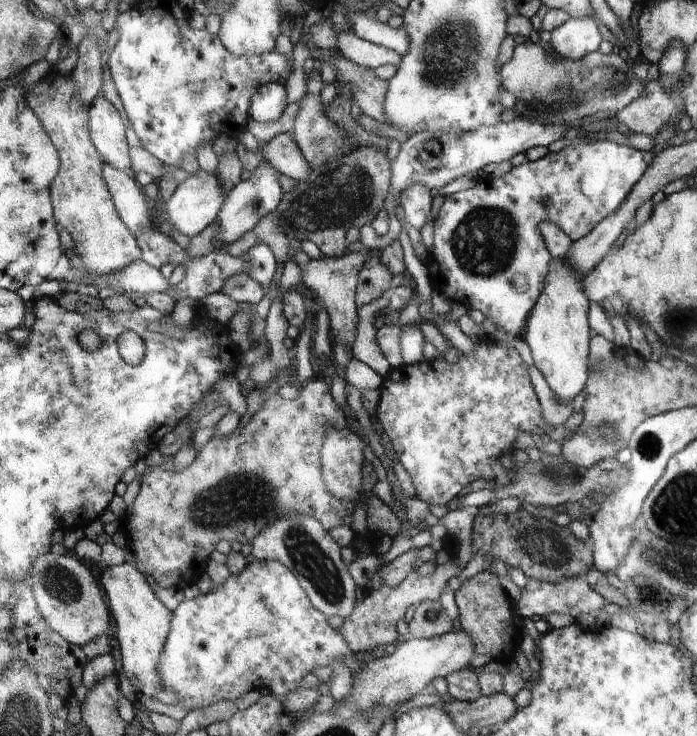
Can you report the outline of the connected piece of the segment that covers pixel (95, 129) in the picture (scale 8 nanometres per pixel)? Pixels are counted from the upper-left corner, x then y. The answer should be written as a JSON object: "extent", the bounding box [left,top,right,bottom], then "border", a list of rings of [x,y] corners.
{"extent":[90,96,132,170],"border":[[[106,96],[98,97],[91,107],[90,125],[92,138],[105,160],[114,168],[130,170],[132,154],[126,136],[126,122]]]}

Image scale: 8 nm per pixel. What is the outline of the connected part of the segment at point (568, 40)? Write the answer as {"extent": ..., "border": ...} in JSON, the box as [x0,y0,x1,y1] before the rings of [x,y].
{"extent":[549,18,602,60],"border":[[[571,18],[552,30],[549,40],[554,52],[562,58],[580,60],[598,51],[602,43],[598,25],[593,18]]]}

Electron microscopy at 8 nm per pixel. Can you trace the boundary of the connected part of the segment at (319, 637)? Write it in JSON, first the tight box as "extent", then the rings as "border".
{"extent":[161,560,364,711],"border":[[[254,560],[252,563],[247,564],[246,568],[244,568],[240,574],[230,575],[224,584],[220,584],[220,586],[216,587],[216,590],[202,594],[196,599],[184,601],[179,605],[175,610],[175,620],[173,621],[167,650],[164,652],[163,660],[161,661],[161,671],[164,677],[165,688],[168,691],[171,690],[180,694],[182,698],[181,703],[186,708],[190,708],[191,711],[208,707],[222,701],[236,702],[237,699],[242,698],[242,696],[254,688],[268,692],[282,702],[282,698],[284,698],[290,690],[296,690],[296,688],[300,687],[300,682],[306,678],[304,674],[310,674],[310,670],[316,668],[318,664],[320,664],[320,667],[331,665],[333,660],[342,660],[342,662],[346,664],[346,668],[352,673],[353,678],[356,678],[356,676],[364,670],[364,662],[362,662],[360,658],[356,658],[354,652],[348,648],[348,640],[344,640],[344,634],[340,632],[339,629],[330,626],[328,616],[322,614],[320,610],[316,610],[316,608],[312,606],[312,602],[308,600],[304,588],[302,588],[298,580],[294,578],[292,571],[288,570],[284,564],[278,561]]]}

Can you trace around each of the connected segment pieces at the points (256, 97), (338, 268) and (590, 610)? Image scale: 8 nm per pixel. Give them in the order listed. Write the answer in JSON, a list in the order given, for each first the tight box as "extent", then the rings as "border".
[{"extent":[249,82,287,122],"border":[[[266,82],[250,94],[249,116],[258,122],[274,122],[287,106],[287,89],[278,82]]]},{"extent":[292,249,368,349],"border":[[[368,249],[360,252],[346,253],[340,258],[309,257],[303,250],[292,254],[292,260],[296,262],[301,270],[301,280],[304,286],[314,290],[319,296],[319,301],[324,303],[329,319],[330,334],[334,345],[340,344],[351,349],[356,340],[358,305],[355,302],[356,287],[359,282],[359,272],[364,268]]]},{"extent":[517,577,608,619],"border":[[[585,577],[570,578],[570,580],[564,580],[564,582],[558,582],[558,584],[530,579],[526,586],[521,588],[520,592],[522,594],[520,594],[520,600],[517,602],[518,610],[524,618],[545,619],[551,612],[568,614],[568,616],[573,617],[578,616],[578,614],[591,614],[596,617],[608,602],[588,585]]]}]

